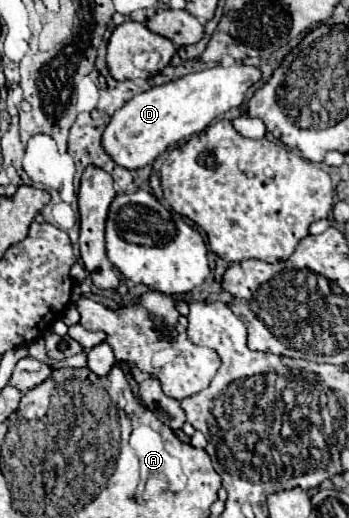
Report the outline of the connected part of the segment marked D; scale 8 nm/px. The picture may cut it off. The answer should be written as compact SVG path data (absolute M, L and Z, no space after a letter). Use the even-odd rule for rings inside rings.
M218 64L214 68L182 76L164 86L150 88L116 110L102 134L102 148L118 166L128 170L151 165L166 149L189 139L192 134L202 132L212 120L230 108L240 106L246 90L258 82L260 76L262 74L256 66L232 64L224 68Z

